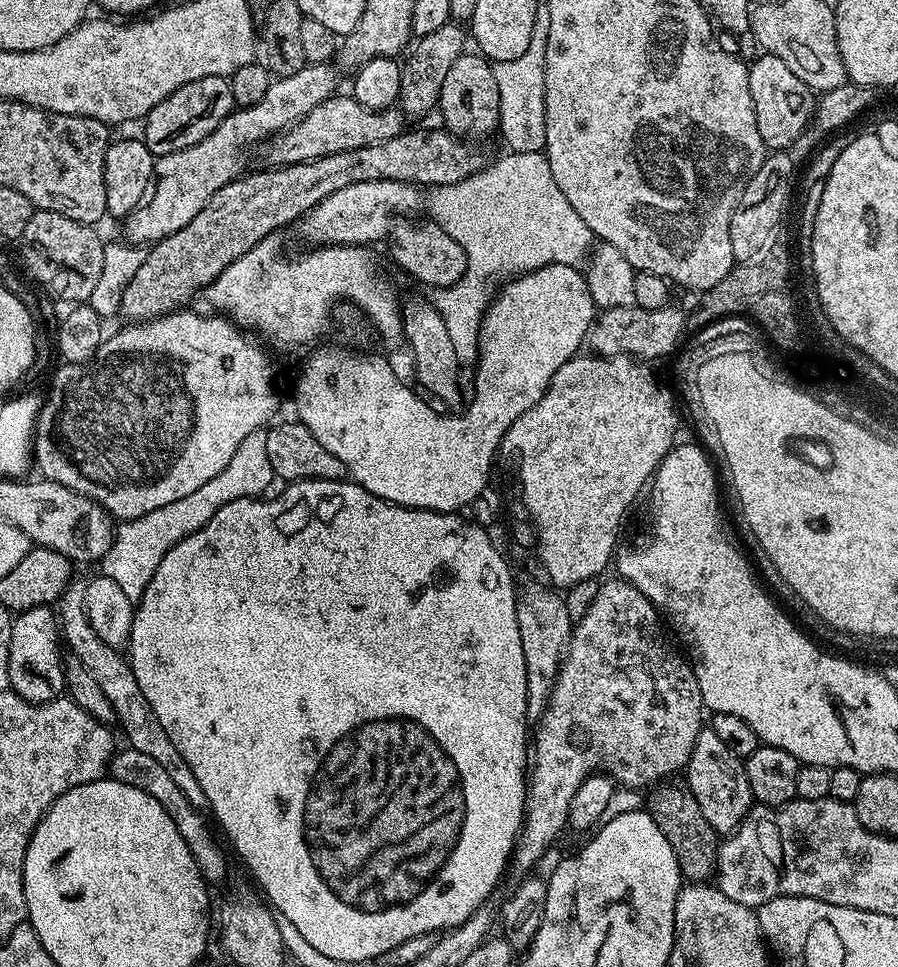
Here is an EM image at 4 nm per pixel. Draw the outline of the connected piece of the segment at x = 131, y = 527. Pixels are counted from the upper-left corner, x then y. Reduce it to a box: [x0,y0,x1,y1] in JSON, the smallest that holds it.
[99,428,274,602]

